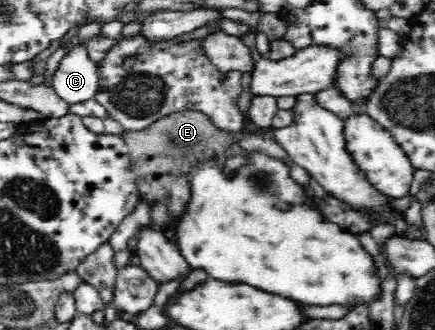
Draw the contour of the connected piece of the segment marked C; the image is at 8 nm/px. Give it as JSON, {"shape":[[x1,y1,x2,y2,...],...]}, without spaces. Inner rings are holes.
{"shape":[[85,42,73,47,52,76,56,94,69,105,94,99,98,84,97,62,90,59]]}

